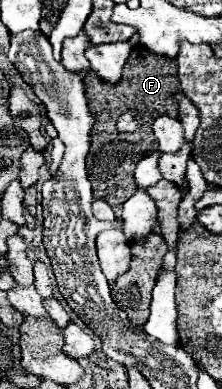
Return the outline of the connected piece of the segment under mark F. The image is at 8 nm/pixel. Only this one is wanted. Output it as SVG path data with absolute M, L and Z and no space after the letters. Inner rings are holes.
M140 44L132 50L130 58L126 60L122 82L118 86L110 86L94 76L86 78L88 102L96 118L92 130L92 146L86 160L94 198L102 198L110 202L110 206L120 206L134 194L136 188L134 168L138 160L148 152L156 150L156 136L152 132L152 122L158 116L178 118L178 100L174 98L176 92L180 92L178 62L174 58L156 56L154 52L146 50ZM126 110L136 110L142 118L142 126L138 126L138 130L134 132L122 134L116 130L116 118L122 116Z

